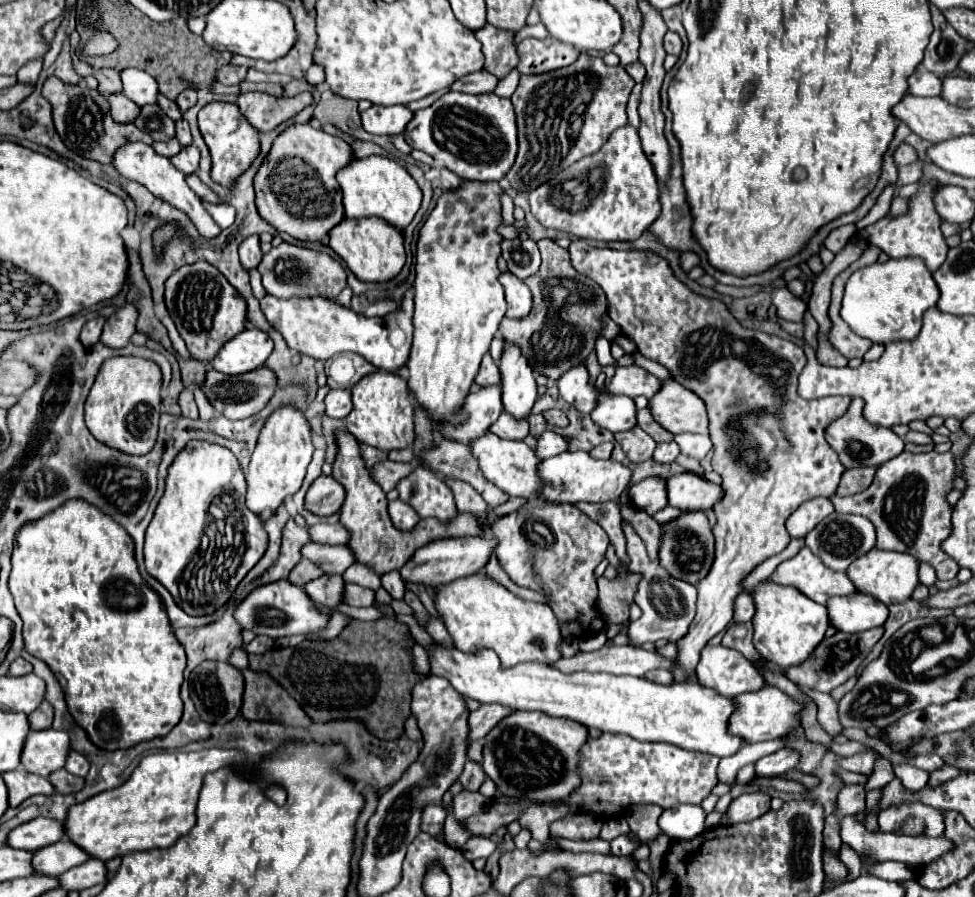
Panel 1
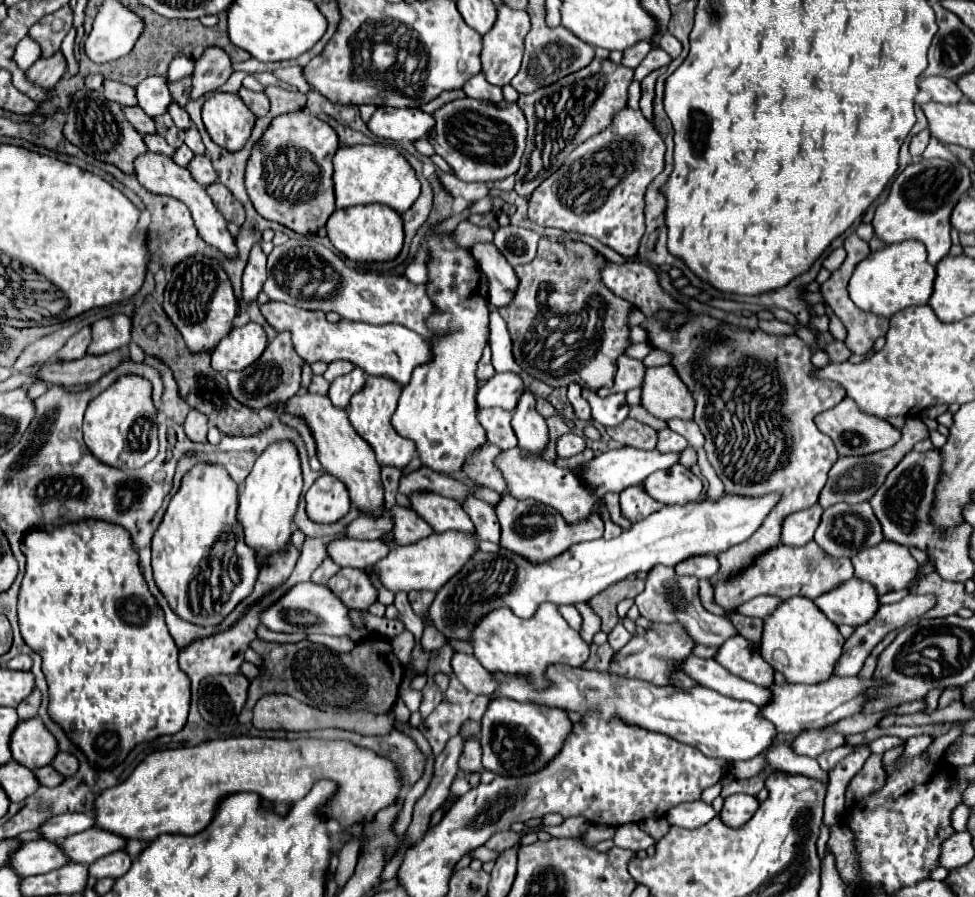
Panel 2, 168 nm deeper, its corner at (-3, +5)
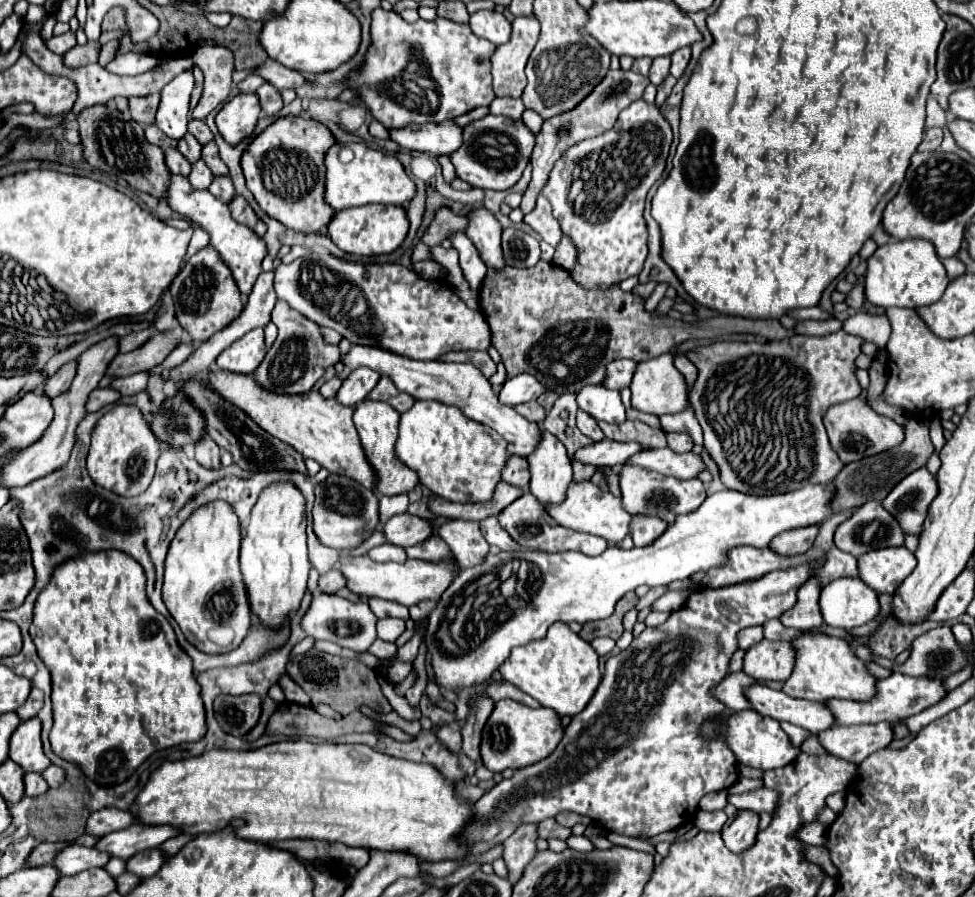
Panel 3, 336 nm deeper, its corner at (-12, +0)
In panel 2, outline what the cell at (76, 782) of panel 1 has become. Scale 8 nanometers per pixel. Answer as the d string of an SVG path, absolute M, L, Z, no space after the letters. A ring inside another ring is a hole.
M42 766L42 768L34 768L32 774L36 776L36 780L40 782L40 786L48 786L48 788L54 788L58 786L60 780L64 780L64 776L56 774L56 770L52 770L52 766Z

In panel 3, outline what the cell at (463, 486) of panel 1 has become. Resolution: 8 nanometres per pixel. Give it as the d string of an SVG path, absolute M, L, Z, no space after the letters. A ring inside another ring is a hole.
M497 515L489 517L489 519L483 519L481 521L481 531L483 531L483 537L487 539L489 545L497 545L501 551L519 551L521 547L509 537L509 533L499 525L499 519Z

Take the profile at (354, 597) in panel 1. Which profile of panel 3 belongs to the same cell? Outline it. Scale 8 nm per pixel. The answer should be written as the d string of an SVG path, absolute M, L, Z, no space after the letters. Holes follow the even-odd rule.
M385 617L377 621L377 633L379 639L383 641L395 641L405 629L405 621L403 619L395 619L395 617Z

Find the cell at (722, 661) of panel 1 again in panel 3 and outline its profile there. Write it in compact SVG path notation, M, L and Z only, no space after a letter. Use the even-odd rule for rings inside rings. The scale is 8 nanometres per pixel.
M789 641L755 643L745 651L743 673L757 681L787 681L795 663L795 653Z

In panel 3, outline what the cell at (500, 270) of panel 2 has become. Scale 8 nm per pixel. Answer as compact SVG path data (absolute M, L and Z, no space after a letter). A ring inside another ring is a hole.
M475 209L469 213L469 227L465 235L471 237L473 245L477 247L483 263L493 269L503 269L505 259L501 251L501 225L487 209Z

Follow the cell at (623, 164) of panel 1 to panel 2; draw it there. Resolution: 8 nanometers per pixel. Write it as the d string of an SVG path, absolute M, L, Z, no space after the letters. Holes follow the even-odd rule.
M624 108L616 112L612 124L598 132L596 136L578 144L564 160L560 170L556 170L550 178L546 178L536 192L532 194L528 218L540 226L552 226L560 230L586 232L594 236L604 246L622 254L624 258L632 258L638 252L640 238L644 234L644 192L646 186L664 170L664 152L666 144L662 136L656 132L654 124L644 118L640 110Z

